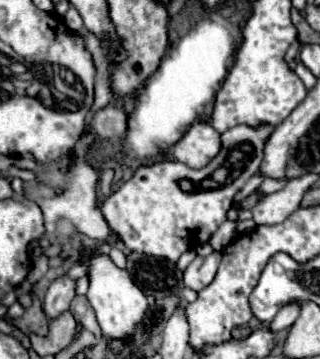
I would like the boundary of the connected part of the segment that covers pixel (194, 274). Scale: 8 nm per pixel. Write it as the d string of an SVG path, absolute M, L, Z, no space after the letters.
M212 252L210 256L196 256L194 262L184 270L184 284L192 290L206 288L218 270L220 264L220 252Z

